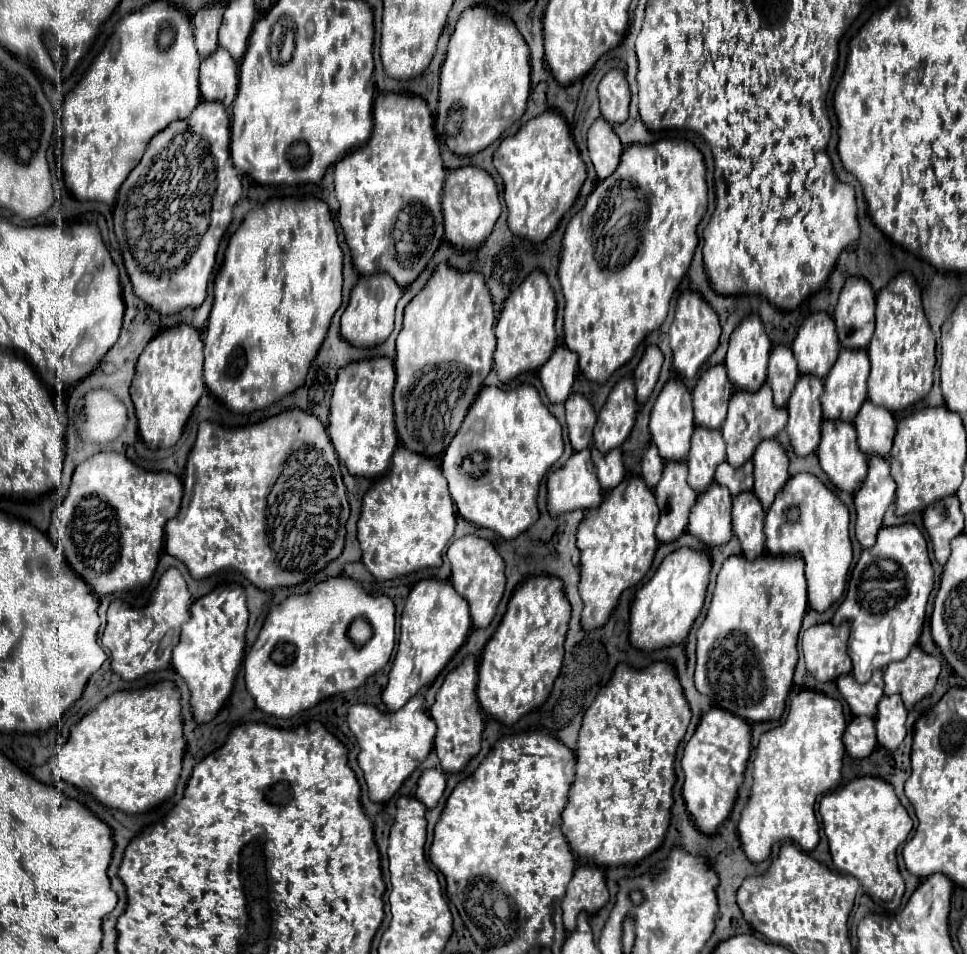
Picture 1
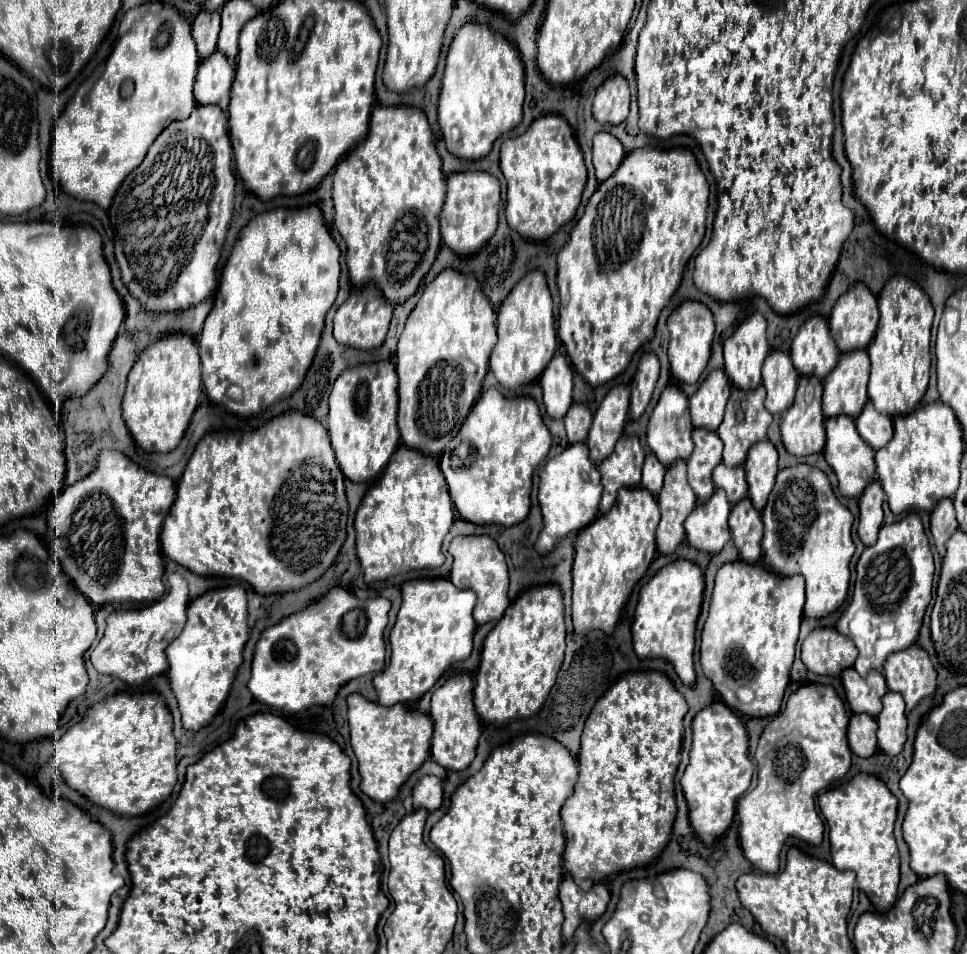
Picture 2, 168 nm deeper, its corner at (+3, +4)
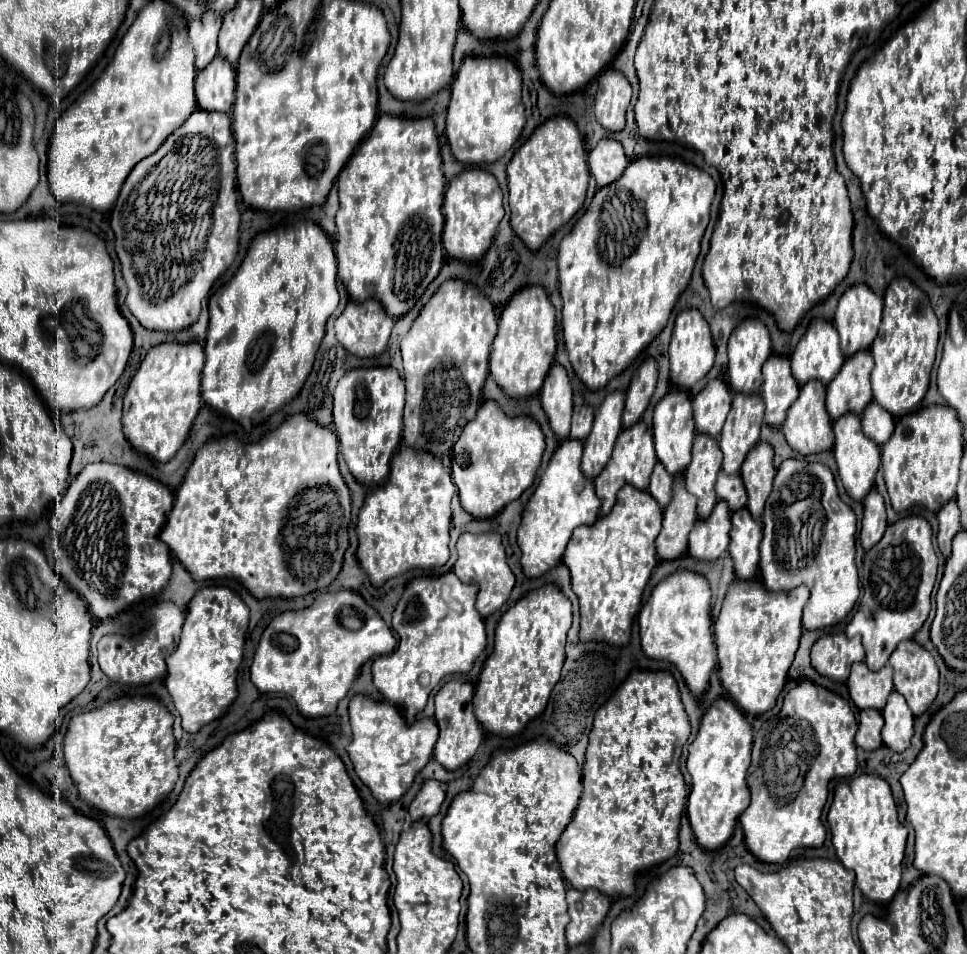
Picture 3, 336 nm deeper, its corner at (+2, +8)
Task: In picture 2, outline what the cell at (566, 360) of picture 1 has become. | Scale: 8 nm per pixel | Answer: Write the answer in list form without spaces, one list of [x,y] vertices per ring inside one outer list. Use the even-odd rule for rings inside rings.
[[[564,354],[552,356],[540,374],[544,390],[544,406],[552,418],[564,418],[572,404],[572,366]]]

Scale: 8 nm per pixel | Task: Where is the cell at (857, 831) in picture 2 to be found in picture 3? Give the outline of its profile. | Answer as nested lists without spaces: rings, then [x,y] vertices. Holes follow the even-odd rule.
[[[863,774],[851,782],[841,782],[835,788],[827,822],[837,858],[845,868],[855,872],[855,884],[863,896],[873,902],[889,902],[899,890],[907,842],[907,828],[897,818],[897,806],[889,784],[877,774]]]

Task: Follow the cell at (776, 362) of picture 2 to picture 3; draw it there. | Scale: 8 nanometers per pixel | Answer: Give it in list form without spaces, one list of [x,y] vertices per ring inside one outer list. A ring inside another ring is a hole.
[[[771,356],[765,362],[761,394],[765,400],[763,422],[771,428],[779,428],[787,418],[787,410],[793,406],[799,394],[799,386],[793,382],[787,358]]]

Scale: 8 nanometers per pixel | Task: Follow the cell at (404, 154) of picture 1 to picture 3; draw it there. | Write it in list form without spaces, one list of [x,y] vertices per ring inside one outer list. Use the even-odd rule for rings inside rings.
[[[387,114],[379,116],[379,120],[375,122],[369,136],[361,142],[357,152],[351,156],[351,160],[341,170],[337,184],[339,184],[339,200],[341,200],[341,208],[337,212],[337,240],[335,240],[339,278],[347,286],[347,292],[353,302],[377,300],[383,304],[383,308],[389,316],[399,318],[399,316],[407,314],[415,306],[415,302],[425,294],[427,286],[433,282],[433,278],[439,274],[439,270],[445,262],[445,248],[443,248],[443,240],[441,240],[443,224],[445,224],[445,218],[441,212],[443,196],[445,196],[445,176],[443,176],[443,168],[441,168],[441,152],[439,152],[439,140],[435,134],[433,120],[431,118],[401,118],[401,116],[387,116]]]

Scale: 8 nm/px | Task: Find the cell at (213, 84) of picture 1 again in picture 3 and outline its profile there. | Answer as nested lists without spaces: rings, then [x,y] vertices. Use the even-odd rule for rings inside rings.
[[[213,58],[195,78],[195,96],[201,110],[229,112],[235,102],[235,68],[223,58]]]

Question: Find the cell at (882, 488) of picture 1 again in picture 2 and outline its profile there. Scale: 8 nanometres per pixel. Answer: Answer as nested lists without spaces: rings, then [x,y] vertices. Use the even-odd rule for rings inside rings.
[[[878,480],[870,482],[866,490],[860,496],[860,524],[858,524],[858,536],[864,546],[872,546],[878,538],[878,530],[882,526],[884,514],[882,514],[882,502],[884,502],[884,490]]]

